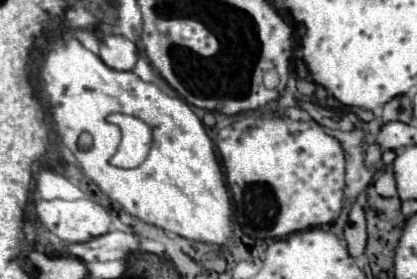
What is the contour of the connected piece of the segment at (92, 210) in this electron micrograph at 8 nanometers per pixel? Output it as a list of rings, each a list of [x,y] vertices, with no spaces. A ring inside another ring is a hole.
[[[34,199],[32,209],[36,219],[62,241],[84,243],[98,235],[108,233],[108,211],[90,199],[76,201],[42,201]]]

